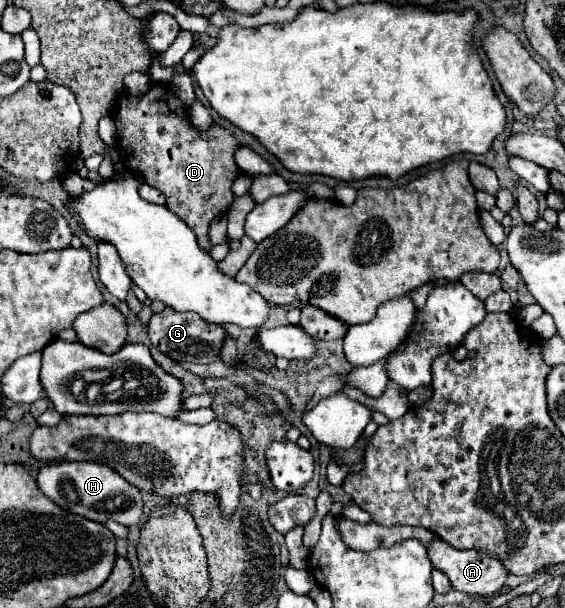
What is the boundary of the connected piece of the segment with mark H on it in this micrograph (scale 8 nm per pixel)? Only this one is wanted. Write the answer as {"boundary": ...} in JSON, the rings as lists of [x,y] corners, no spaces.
{"boundary":[[[61,461],[43,465],[37,475],[37,487],[59,507],[97,523],[113,519],[121,525],[135,525],[143,515],[139,489],[135,489],[135,485],[129,481],[123,481],[115,469],[107,469],[107,465],[95,465],[93,461]]]}

